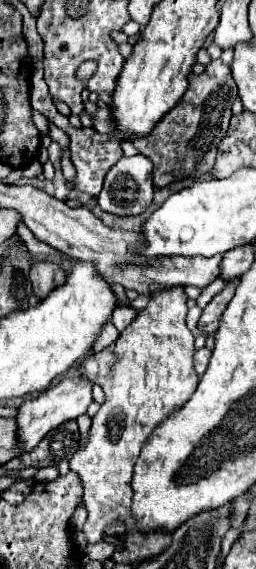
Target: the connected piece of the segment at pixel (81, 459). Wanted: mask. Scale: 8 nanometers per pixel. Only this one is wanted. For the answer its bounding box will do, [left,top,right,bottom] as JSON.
[68,286,198,544]

